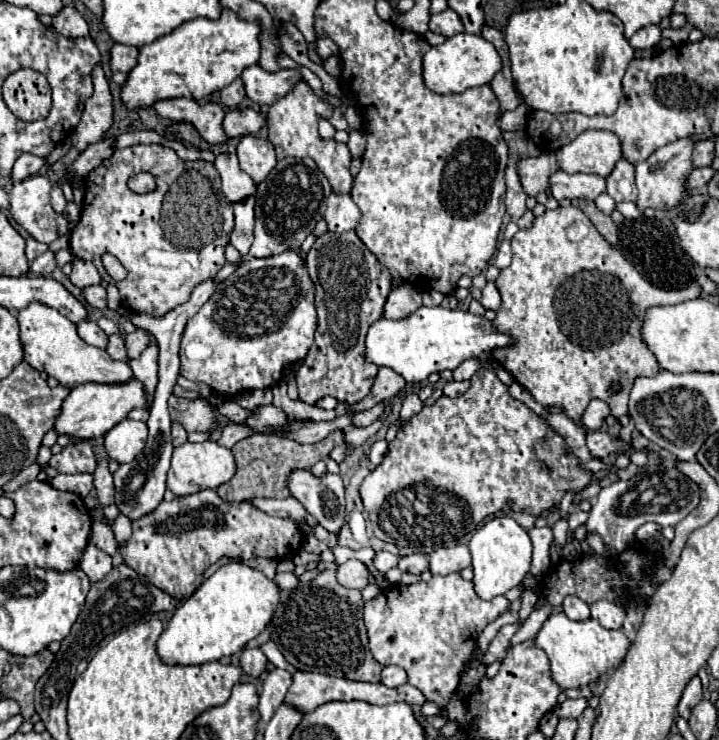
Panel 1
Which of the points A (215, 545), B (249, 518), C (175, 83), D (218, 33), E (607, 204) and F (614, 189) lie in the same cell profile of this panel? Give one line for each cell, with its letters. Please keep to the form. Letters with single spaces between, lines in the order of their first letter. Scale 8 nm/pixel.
A B
C D
E
F

